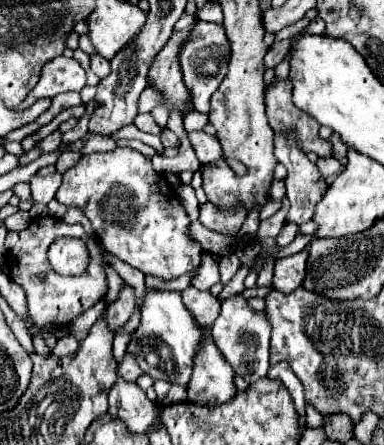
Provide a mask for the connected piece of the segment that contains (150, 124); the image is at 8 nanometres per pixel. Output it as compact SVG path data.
M150 113L138 115L138 117L134 119L134 125L136 125L140 131L148 131L148 133L152 133L152 135L160 135L160 131L162 131L162 129L154 123L154 119L152 119Z

